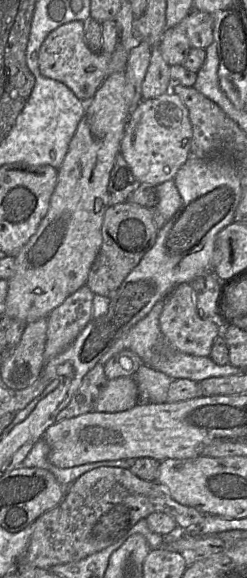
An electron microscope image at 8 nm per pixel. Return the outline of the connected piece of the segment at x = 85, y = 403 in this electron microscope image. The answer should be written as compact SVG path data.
M98 362L83 377L80 387L68 405L58 413L57 422L94 411L97 399L108 381L104 372L104 364Z

